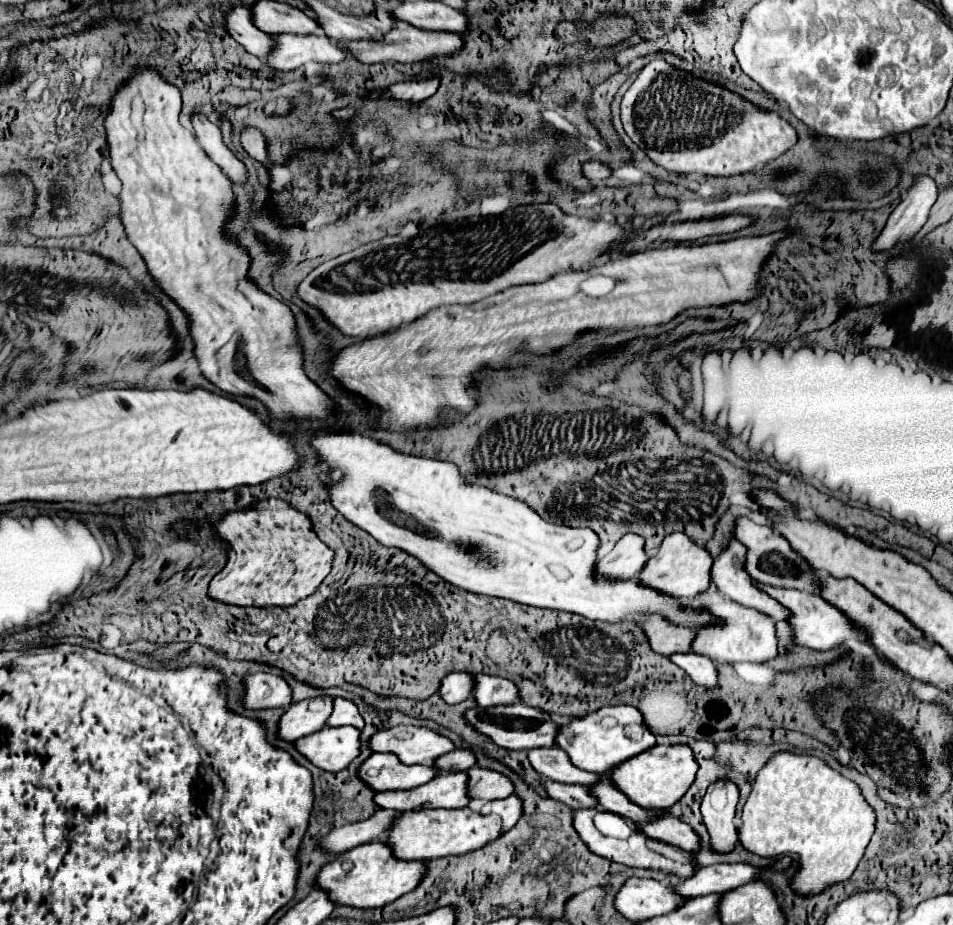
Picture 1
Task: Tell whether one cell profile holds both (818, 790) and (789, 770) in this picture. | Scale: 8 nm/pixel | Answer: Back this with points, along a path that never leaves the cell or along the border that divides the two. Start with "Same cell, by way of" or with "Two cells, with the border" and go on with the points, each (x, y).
Same cell, by way of (810, 771)

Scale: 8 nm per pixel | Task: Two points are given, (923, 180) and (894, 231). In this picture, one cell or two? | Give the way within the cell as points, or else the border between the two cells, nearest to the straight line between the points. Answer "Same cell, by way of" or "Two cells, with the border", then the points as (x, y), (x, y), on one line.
Same cell, by way of (903, 223)

